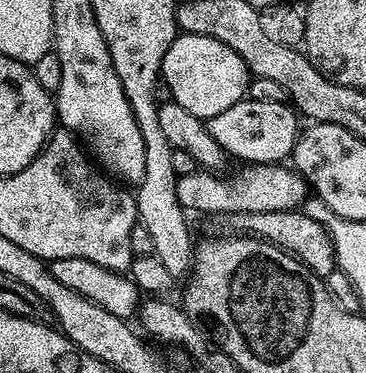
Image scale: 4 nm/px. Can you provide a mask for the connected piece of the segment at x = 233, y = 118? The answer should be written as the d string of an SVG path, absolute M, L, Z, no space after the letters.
M245 97L237 101L230 109L217 113L217 117L206 120L209 133L213 133L213 141L225 149L232 160L243 159L244 164L274 163L282 164L290 156L299 140L301 119L294 106L273 101L253 101Z

